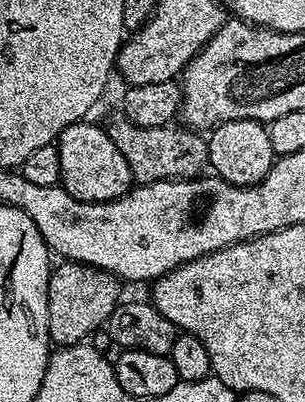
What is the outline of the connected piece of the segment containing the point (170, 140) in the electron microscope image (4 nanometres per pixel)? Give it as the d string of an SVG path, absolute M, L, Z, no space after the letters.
M115 114L110 124L105 125L108 138L116 142L116 150L124 156L128 170L139 185L151 184L157 180L194 178L205 173L208 168L207 137L187 127L145 128L136 126L127 116Z

